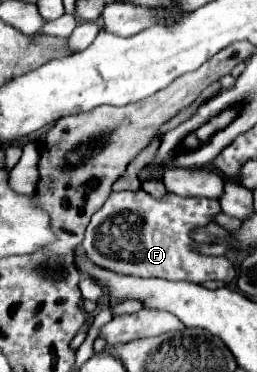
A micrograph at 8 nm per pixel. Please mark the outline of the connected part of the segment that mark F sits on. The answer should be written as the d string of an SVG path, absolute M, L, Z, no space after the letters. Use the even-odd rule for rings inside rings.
M112 191L108 201L92 215L82 241L82 253L98 267L120 275L160 277L170 281L202 283L208 279L232 281L236 271L226 257L202 257L192 251L188 231L212 221L220 211L218 199L176 197L154 199L140 191Z

